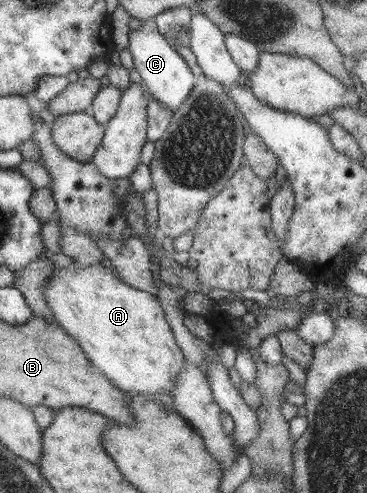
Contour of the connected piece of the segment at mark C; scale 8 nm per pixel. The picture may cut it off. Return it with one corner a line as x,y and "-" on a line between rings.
149,22
130,30
126,50
132,56
133,74
140,83
149,89
148,96
158,103
166,105
170,111
176,111
189,96
195,82
195,76
177,53
177,48
166,42
166,39
154,28
153,23

